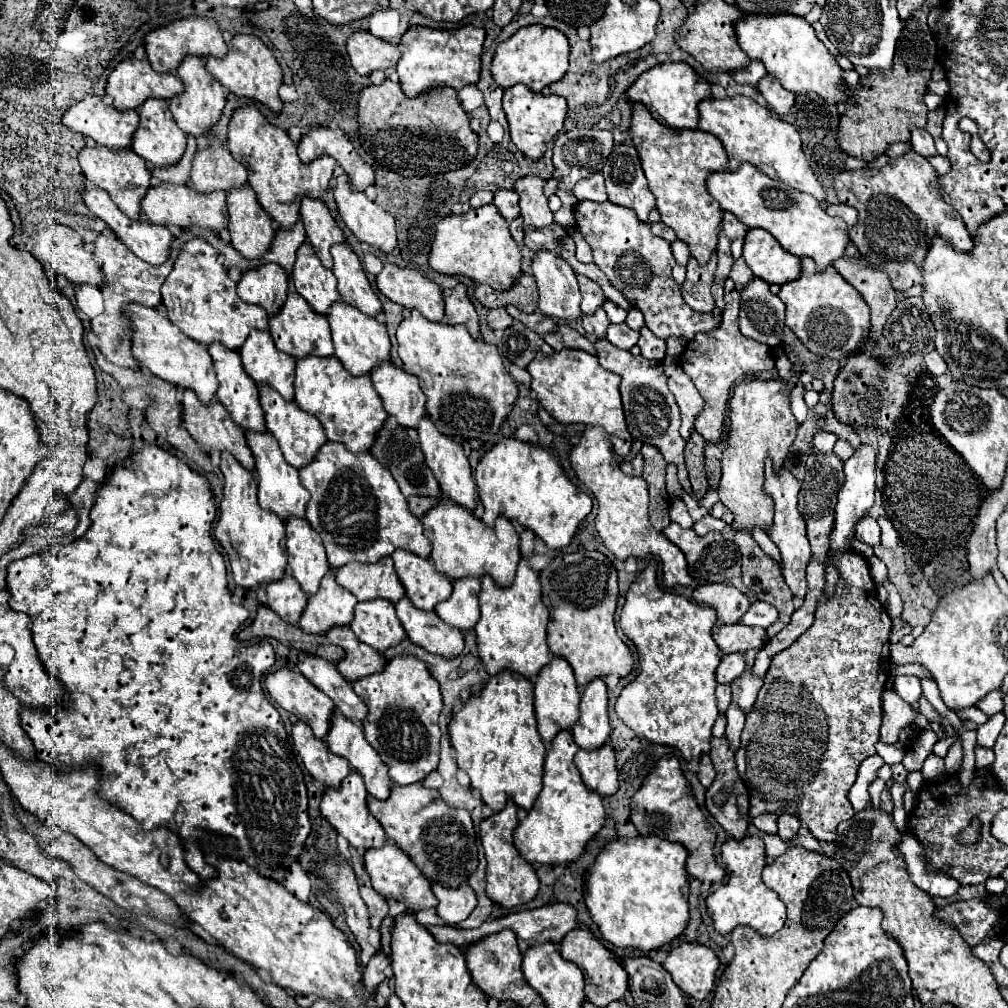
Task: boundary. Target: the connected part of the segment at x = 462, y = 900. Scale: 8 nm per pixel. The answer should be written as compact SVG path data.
M433 885L433 893L439 899L437 915L447 925L457 925L465 921L477 905L477 897L469 885L461 885L461 889L445 889L441 885Z

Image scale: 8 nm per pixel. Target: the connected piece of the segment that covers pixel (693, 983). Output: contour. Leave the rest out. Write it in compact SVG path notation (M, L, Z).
M683 943L667 955L663 967L671 973L675 985L683 993L697 1001L703 1001L715 985L719 959L711 947Z

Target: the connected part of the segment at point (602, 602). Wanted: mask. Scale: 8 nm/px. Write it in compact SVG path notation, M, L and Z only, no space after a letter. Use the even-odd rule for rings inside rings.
M599 551L559 553L541 573L543 603L549 607L547 643L555 657L563 657L577 679L585 687L597 677L627 677L633 671L633 655L615 629L613 613L617 607L617 571L613 563Z

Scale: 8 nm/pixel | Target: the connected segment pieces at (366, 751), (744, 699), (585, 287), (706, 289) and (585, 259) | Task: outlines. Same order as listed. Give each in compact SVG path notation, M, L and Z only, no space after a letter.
M335 713L327 735L327 745L331 753L345 757L351 769L363 777L369 795L379 801L389 799L391 777L387 775L381 757L377 757L377 751L365 741L361 725L353 725L353 721L345 721L345 717Z
M751 649L745 653L745 673L731 683L731 689L733 689L733 701L747 713L753 709L755 701L757 701L757 693L759 689L763 687L763 677L757 677L751 673L751 667L753 667L753 659L755 659L757 651Z
M577 275L577 281L579 281L579 289L581 289L581 295L583 295L583 301L581 301L581 311L583 313L595 313L607 299L601 291L601 287L587 279L585 275Z
M691 257L687 263L687 279L681 285L681 293L685 303L689 303L697 311L709 313L715 309L715 301L711 295L715 267L717 261L713 257L707 261L707 265L699 265L695 257Z
M571 227L571 229L569 229L569 233L573 235L573 239L575 239L575 243L577 243L577 261L581 261L581 263L593 263L591 249L589 249L589 245L585 245L585 241L583 241L581 233L577 233L577 229L575 229L575 227Z

